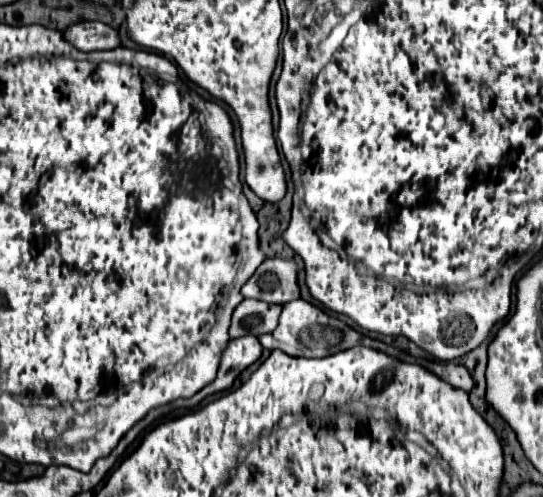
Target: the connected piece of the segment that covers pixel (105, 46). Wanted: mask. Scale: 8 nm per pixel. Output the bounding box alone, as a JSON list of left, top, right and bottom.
[62,22,120,52]

